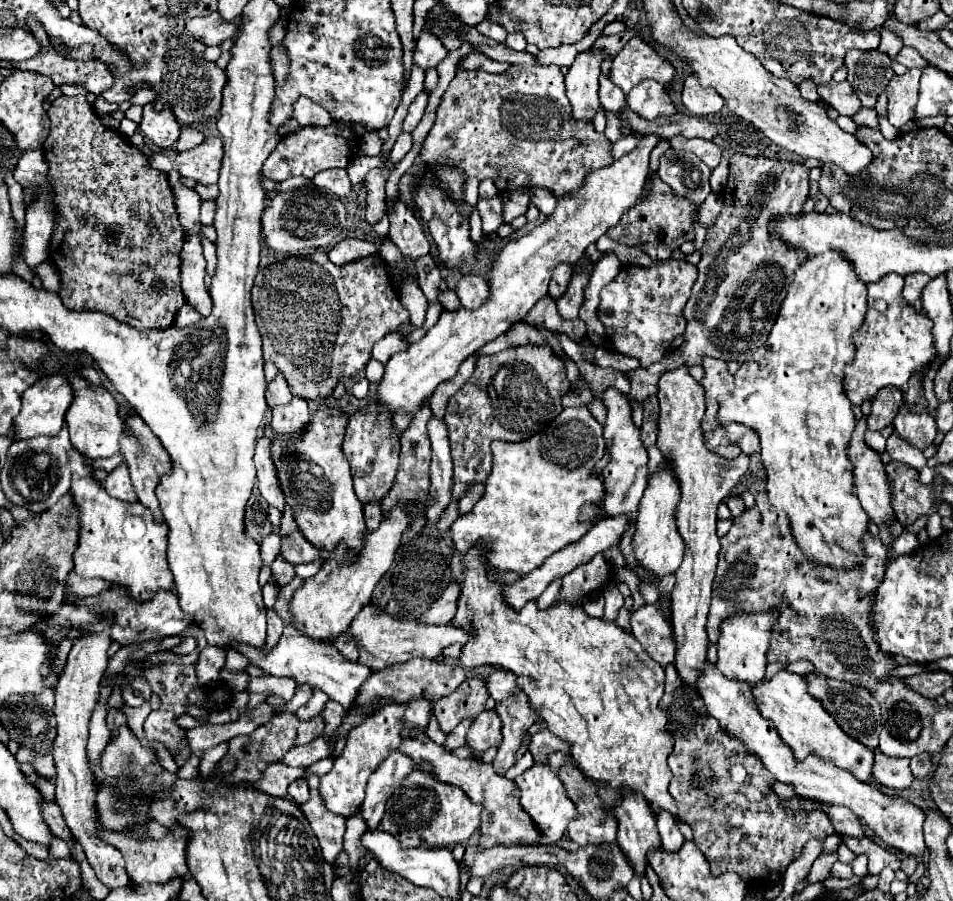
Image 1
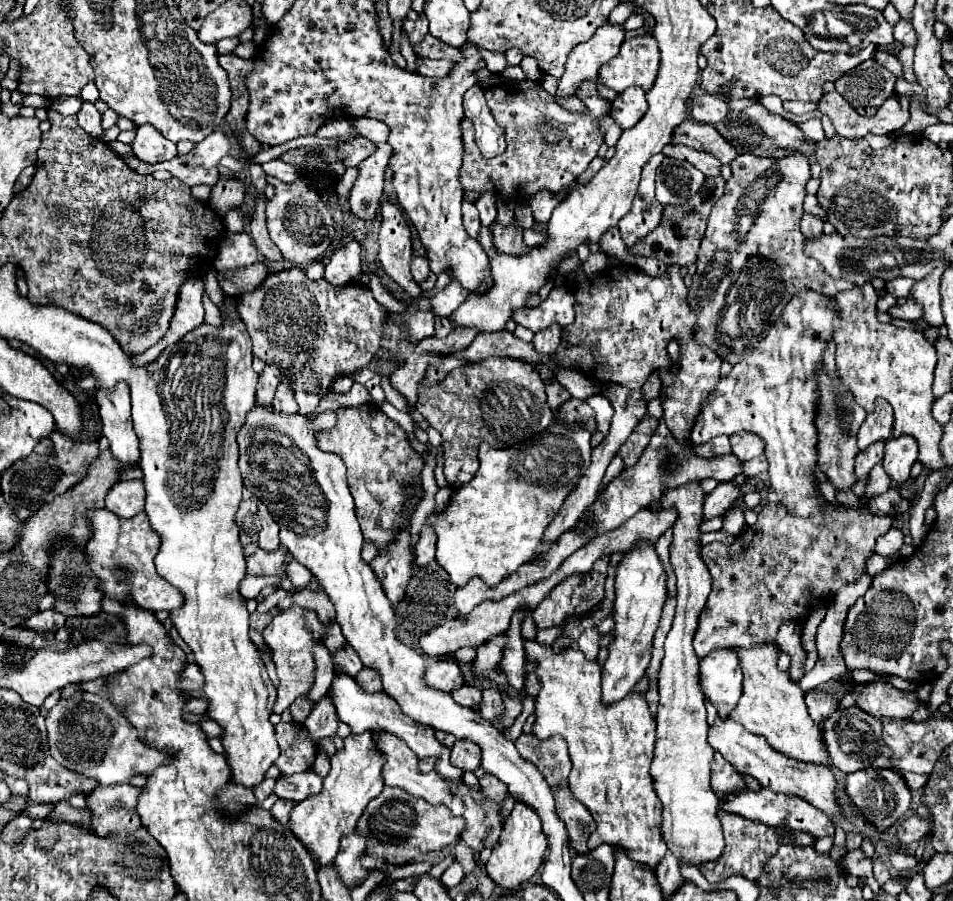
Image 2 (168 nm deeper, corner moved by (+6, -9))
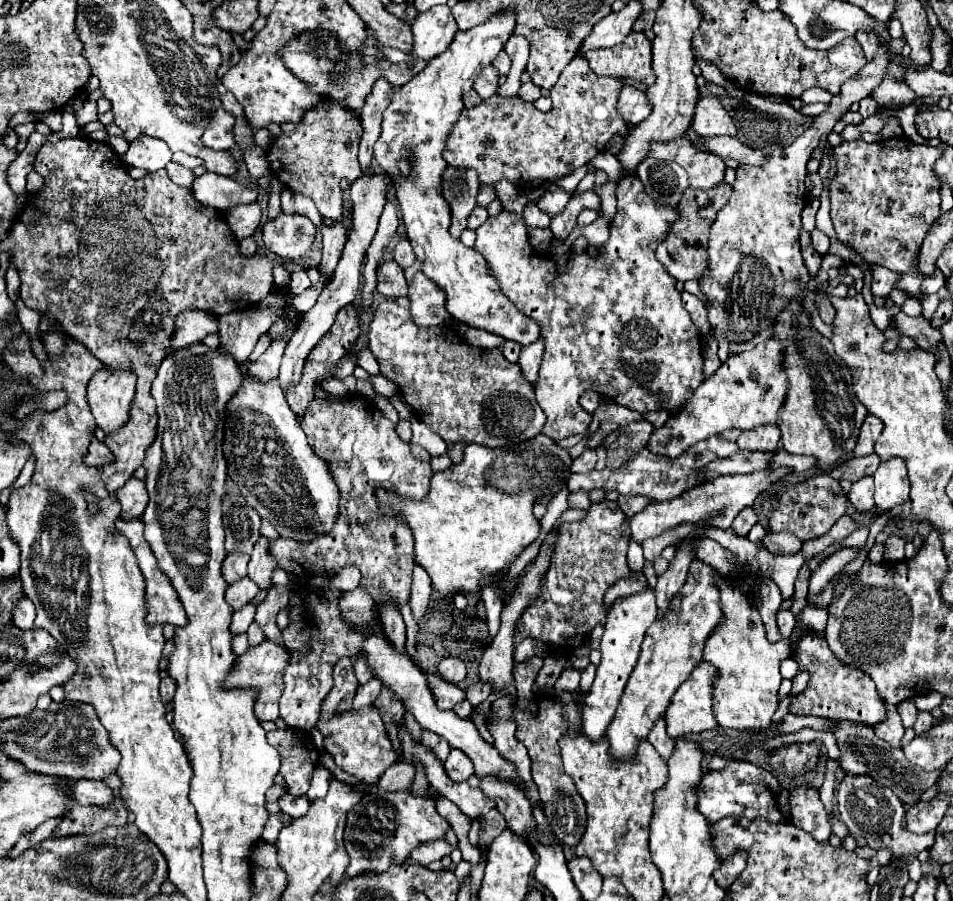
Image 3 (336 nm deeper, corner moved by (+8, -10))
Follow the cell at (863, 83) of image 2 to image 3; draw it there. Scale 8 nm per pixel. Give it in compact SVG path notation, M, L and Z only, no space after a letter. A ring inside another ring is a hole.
M888 71L884 75L884 81L870 93L870 97L884 109L902 109L906 107L916 93L912 89L908 89L906 83L896 81Z

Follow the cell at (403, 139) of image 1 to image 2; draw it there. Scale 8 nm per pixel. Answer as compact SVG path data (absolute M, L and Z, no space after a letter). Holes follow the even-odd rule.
M392 202L382 204L382 226L380 226L380 264L386 276L390 276L398 286L402 286L412 298L420 296L420 286L410 276L410 260L412 260L412 244L410 244L410 228L400 212L400 208Z

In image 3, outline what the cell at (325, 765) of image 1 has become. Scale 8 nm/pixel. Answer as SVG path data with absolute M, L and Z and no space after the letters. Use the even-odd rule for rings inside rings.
M284 789L282 797L278 799L278 805L290 817L300 817L310 809L310 801L306 795L292 795L288 789Z

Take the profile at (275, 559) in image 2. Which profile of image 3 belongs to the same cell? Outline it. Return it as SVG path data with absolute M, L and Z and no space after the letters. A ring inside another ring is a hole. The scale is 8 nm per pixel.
M228 553L222 563L222 573L228 583L236 583L248 575L248 555L246 553Z

